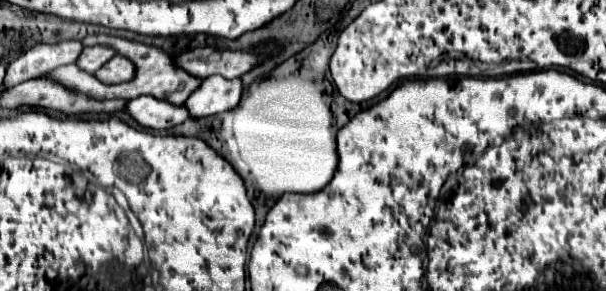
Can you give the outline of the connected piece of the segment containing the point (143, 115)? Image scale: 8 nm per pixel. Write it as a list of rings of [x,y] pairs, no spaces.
[[[151,95],[131,99],[127,103],[127,111],[139,125],[155,131],[171,129],[191,117],[185,105],[163,103],[161,99],[153,99]]]

